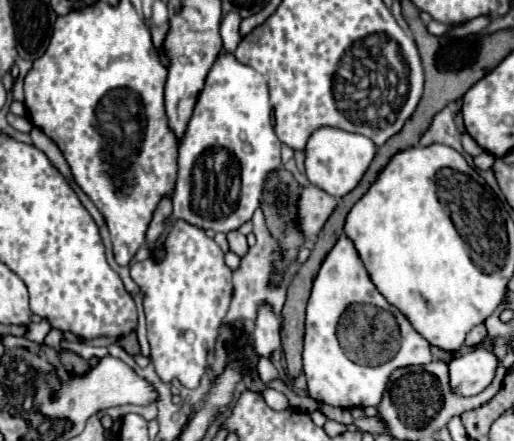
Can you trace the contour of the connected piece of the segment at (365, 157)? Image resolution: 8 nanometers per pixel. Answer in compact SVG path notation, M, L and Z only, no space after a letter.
M322 127L314 131L314 135L310 137L306 145L306 175L312 185L324 189L326 193L334 197L344 197L360 183L374 155L376 155L376 145L372 143L372 139L360 133L348 133L334 127Z

